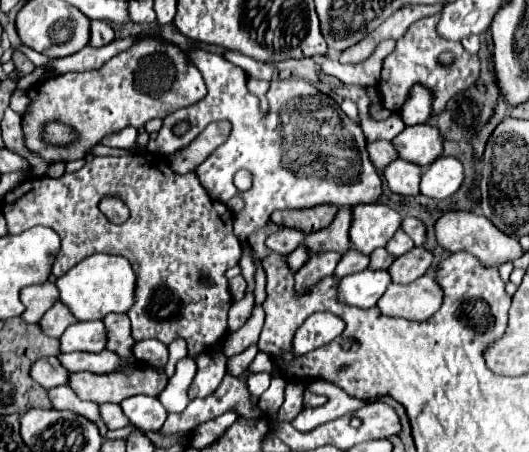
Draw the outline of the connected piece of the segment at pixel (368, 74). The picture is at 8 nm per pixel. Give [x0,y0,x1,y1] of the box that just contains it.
[321,40,395,86]

